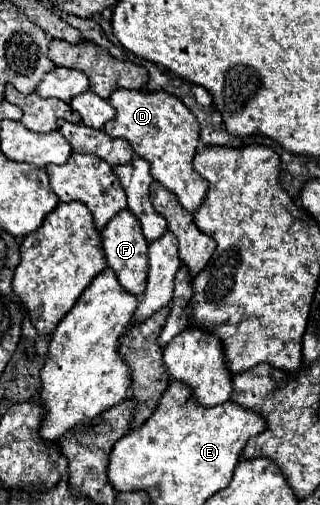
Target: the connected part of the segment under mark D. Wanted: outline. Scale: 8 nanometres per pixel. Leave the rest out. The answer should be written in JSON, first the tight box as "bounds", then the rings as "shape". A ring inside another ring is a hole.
{"bounds":[103,90,207,212],"shape":[[[115,90],[109,102],[117,110],[117,116],[103,126],[105,134],[127,140],[135,154],[151,164],[151,176],[173,192],[187,212],[197,212],[205,200],[207,182],[193,170],[193,156],[199,146],[199,124],[191,110],[167,92]]]}

